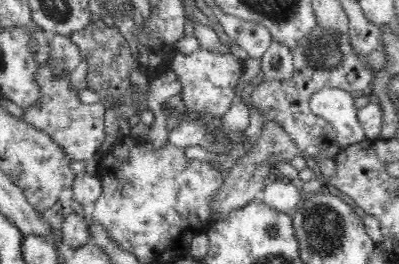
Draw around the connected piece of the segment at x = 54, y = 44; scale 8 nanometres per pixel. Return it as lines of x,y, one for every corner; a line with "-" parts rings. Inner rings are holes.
62,34
50,36
48,47
46,64
51,73
55,77
69,77
81,62
79,47
68,36

